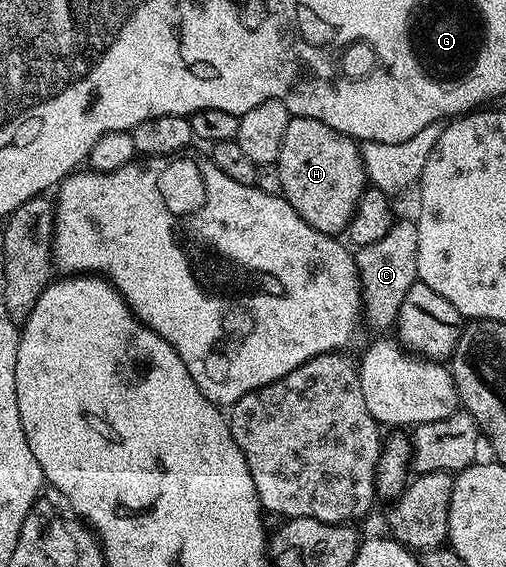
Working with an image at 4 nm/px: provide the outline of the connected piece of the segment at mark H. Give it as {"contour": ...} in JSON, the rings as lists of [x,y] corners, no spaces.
{"contour":[[[292,117],[291,123],[285,128],[285,137],[281,139],[277,165],[281,172],[282,197],[286,198],[297,212],[297,216],[301,216],[305,224],[317,228],[317,232],[332,236],[342,235],[347,225],[351,223],[351,217],[364,190],[369,186],[360,143],[329,128],[329,124],[321,124],[321,120]]]}

